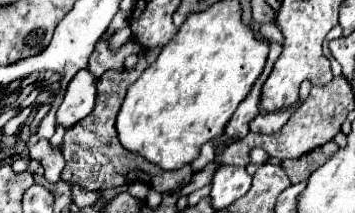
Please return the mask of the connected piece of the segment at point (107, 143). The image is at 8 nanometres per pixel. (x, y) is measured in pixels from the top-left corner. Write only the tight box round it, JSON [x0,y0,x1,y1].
[61,50,193,194]

